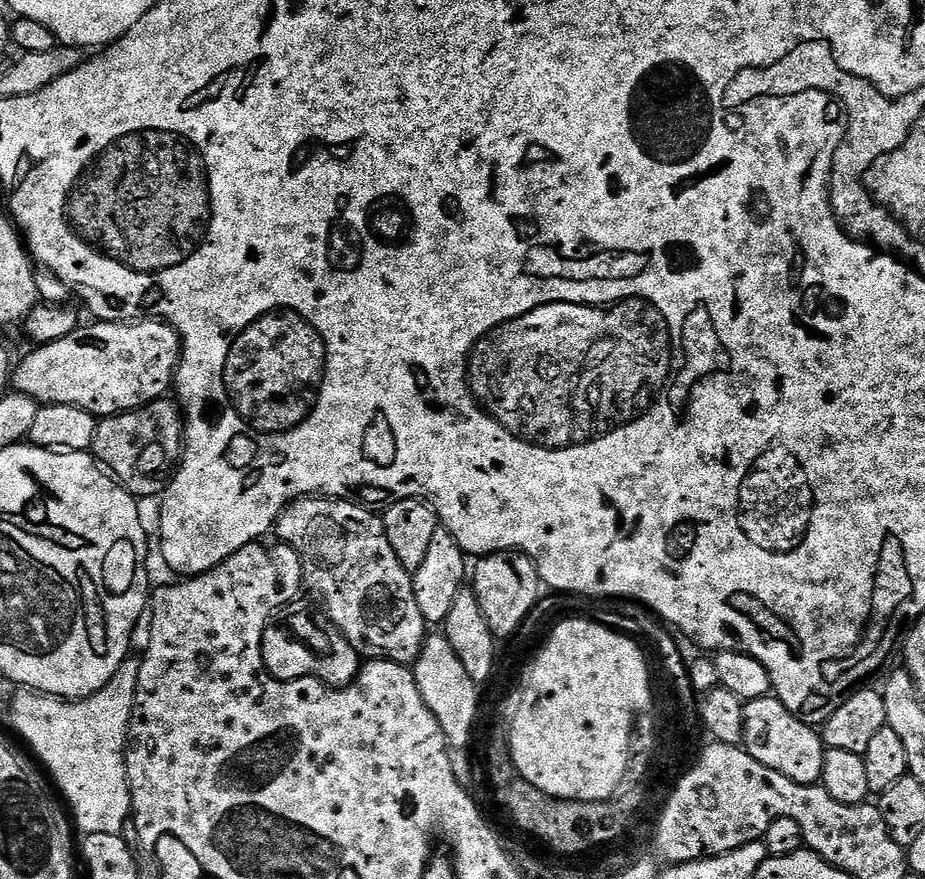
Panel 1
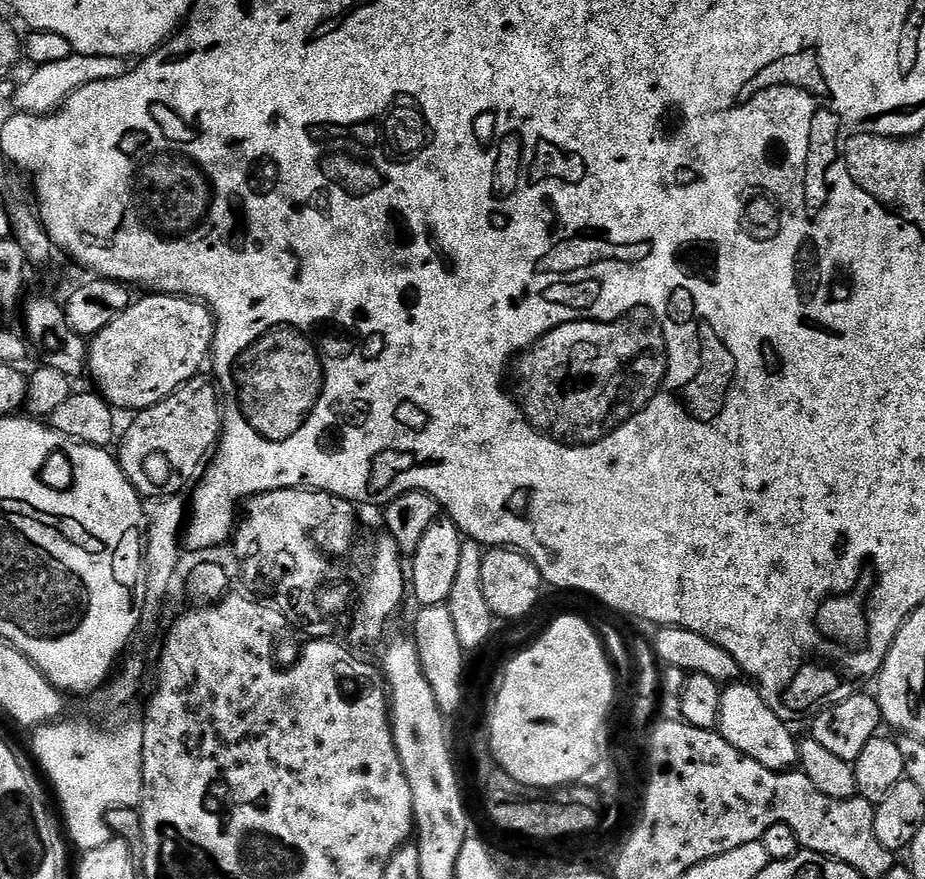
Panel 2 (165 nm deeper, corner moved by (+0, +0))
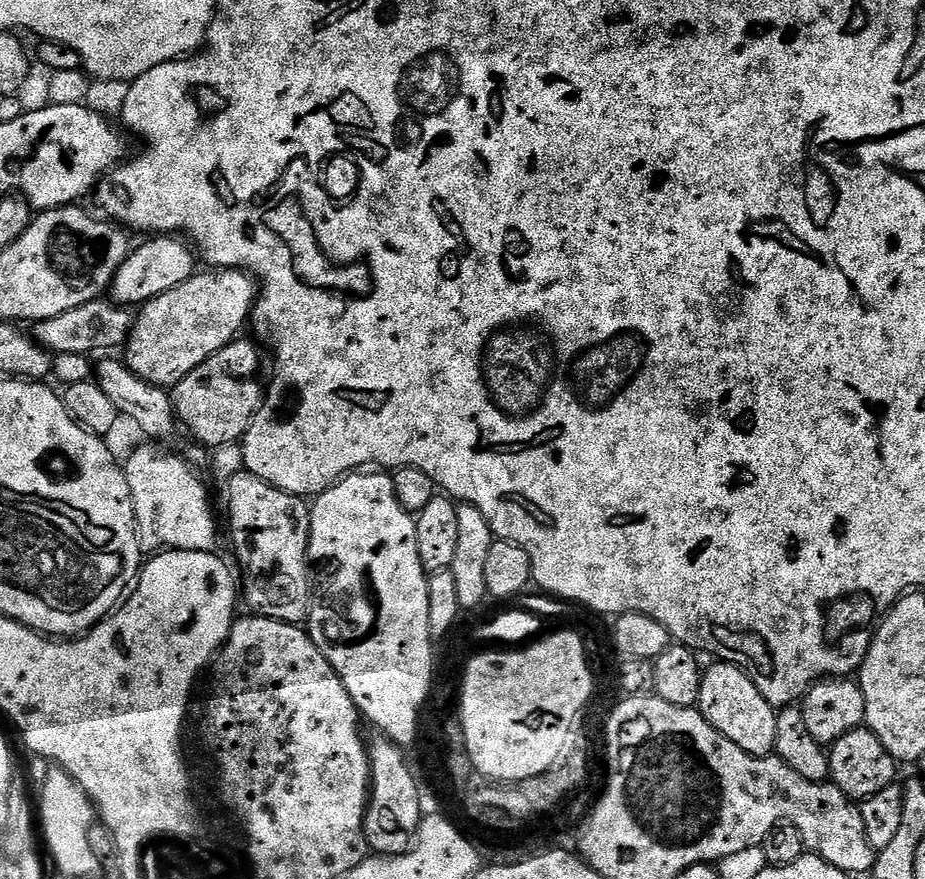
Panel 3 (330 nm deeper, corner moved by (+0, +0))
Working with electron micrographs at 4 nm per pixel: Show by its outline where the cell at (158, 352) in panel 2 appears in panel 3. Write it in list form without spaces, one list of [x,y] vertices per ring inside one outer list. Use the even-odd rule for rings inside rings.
[[[239,270],[204,271],[208,272],[193,274],[174,290],[158,294],[135,313],[126,345],[126,363],[147,384],[171,389],[190,370],[202,366],[206,358],[237,339],[240,327],[249,323],[258,295],[257,281]]]

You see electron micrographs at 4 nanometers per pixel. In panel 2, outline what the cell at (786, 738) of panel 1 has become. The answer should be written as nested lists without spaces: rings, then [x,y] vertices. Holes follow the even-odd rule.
[[[733,682],[720,693],[720,736],[734,750],[754,758],[763,768],[775,772],[787,772],[797,767],[800,758],[798,736],[791,732],[789,725],[760,697],[760,689],[748,682]]]

